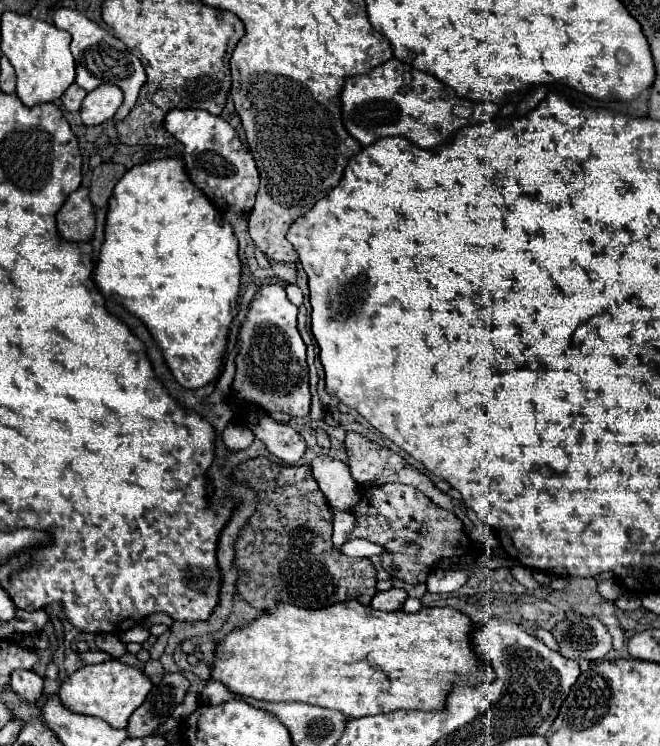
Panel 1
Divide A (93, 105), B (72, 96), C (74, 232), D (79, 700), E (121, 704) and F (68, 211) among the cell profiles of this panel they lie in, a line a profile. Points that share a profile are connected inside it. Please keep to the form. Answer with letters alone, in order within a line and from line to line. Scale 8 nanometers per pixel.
A
B
C F
D E

